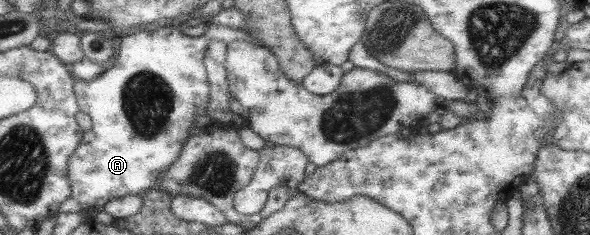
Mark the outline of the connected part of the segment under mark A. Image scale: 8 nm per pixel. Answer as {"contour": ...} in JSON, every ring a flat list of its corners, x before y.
{"contour":[[214,23,207,25,205,32,200,37,188,37,184,35,176,24,171,24,168,26,160,26,155,28,153,26,147,28,135,28,134,30,129,30,124,34,121,34,120,43,118,43,118,53,112,58,114,63,109,66,105,66,104,71,99,77,92,81,73,81,73,94,75,95,76,103,78,104,79,111,86,113,90,117,91,127,82,134,82,139,80,143,76,146,76,151,70,155,67,163,67,178,70,186,69,196,59,205,57,212,62,214,74,214,86,211,86,209,100,210,103,205,114,198,124,197,126,194,140,194,142,190,148,190,155,185,155,181,159,179,161,173,165,169,175,163,178,159,179,153,182,151,184,142,189,138,188,131,194,126,194,119,198,115,203,115,205,113,205,103,209,101,209,85,206,84,206,75,203,67,203,55,206,47,206,43,210,39,217,39,223,41,225,44,230,43,232,40,244,40,250,42,251,44,256,44,257,46,262,46,257,43,256,39,253,39,250,35,246,35,241,29,234,29,231,27,216,25]]}

